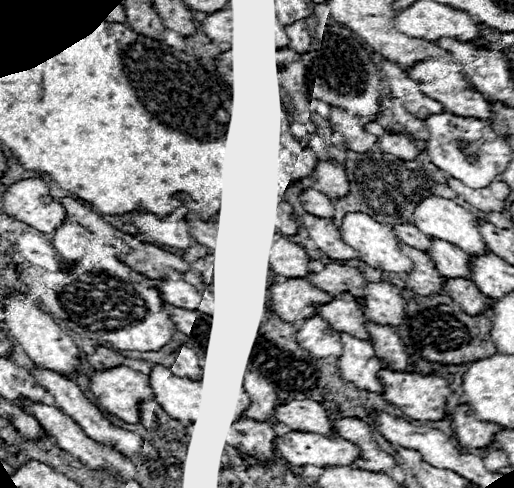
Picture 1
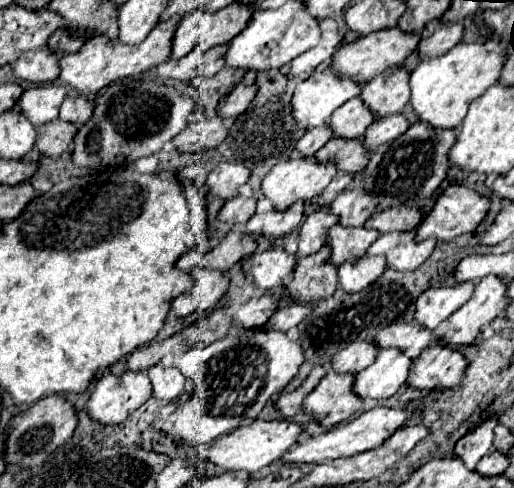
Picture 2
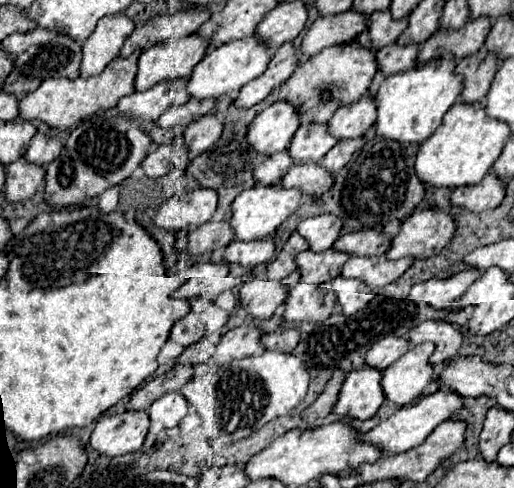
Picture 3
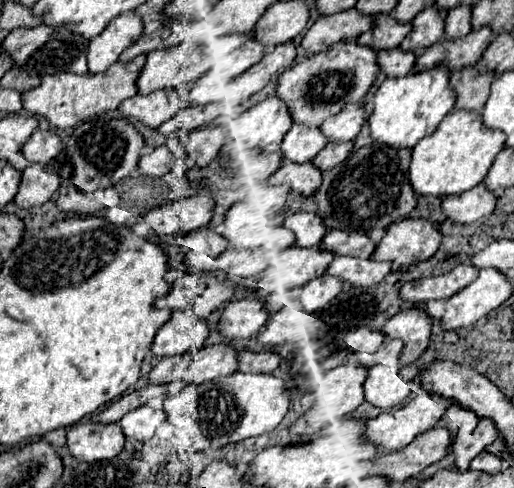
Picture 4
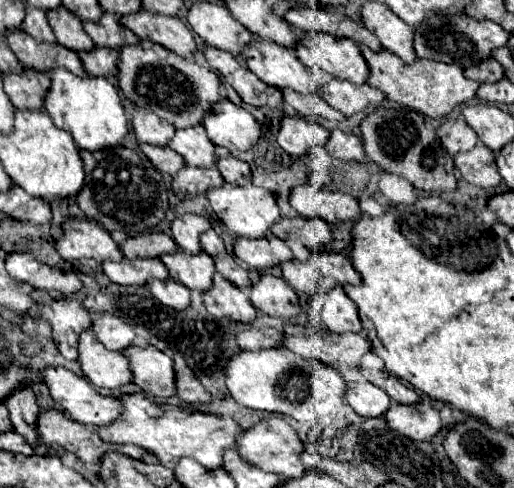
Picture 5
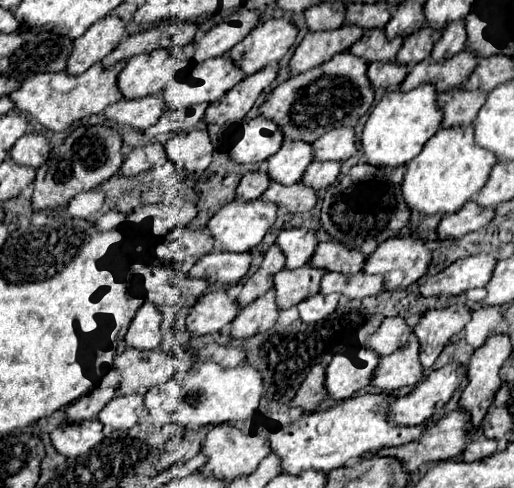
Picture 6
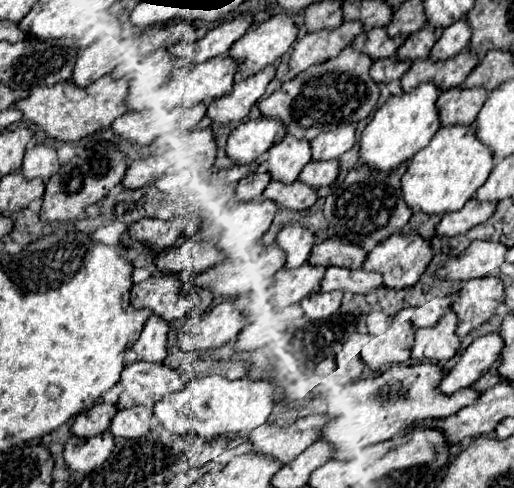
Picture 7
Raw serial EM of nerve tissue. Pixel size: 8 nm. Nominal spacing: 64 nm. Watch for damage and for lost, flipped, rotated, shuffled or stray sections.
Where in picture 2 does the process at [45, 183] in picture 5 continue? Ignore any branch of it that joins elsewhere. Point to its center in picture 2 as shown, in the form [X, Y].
[499, 131]

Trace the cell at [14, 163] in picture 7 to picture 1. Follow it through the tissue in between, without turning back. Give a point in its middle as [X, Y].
[289, 6]

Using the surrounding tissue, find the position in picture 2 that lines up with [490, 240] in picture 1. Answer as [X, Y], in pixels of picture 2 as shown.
[365, 63]

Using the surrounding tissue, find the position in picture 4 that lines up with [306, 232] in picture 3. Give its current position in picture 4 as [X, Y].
[297, 223]

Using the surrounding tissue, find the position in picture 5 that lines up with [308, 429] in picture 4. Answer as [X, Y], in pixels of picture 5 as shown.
[199, 399]

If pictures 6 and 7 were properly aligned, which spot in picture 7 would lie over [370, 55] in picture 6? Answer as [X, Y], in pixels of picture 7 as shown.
[376, 47]

